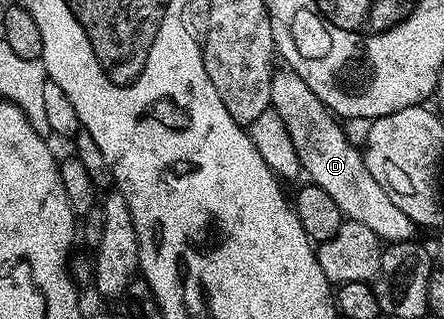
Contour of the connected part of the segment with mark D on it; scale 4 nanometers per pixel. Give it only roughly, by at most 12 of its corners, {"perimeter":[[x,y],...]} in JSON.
{"perimeter":[[289,69],[270,104],[305,178],[387,244],[416,228],[343,124]]}

